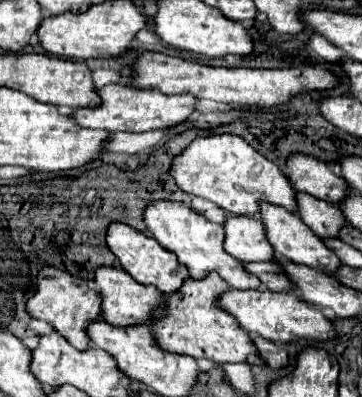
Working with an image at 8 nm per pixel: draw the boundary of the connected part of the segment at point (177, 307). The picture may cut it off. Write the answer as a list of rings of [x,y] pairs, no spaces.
[[[208,273],[202,279],[188,277],[178,291],[164,295],[166,303],[150,313],[150,319],[154,319],[150,321],[154,341],[172,353],[204,357],[214,363],[236,363],[246,361],[248,355],[256,355],[256,347],[248,333],[240,329],[234,317],[216,307],[216,299],[228,289],[230,287],[222,281],[222,277],[218,277],[218,273]]]

